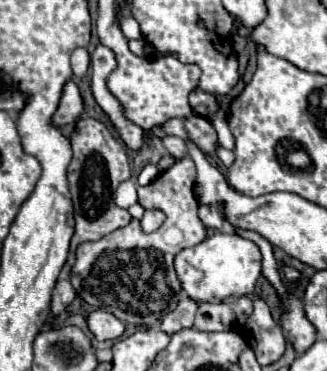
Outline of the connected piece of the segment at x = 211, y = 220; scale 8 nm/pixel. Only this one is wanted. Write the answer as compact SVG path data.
M201 205L199 207L199 217L205 223L205 227L211 229L221 229L223 227L223 217L215 205Z

